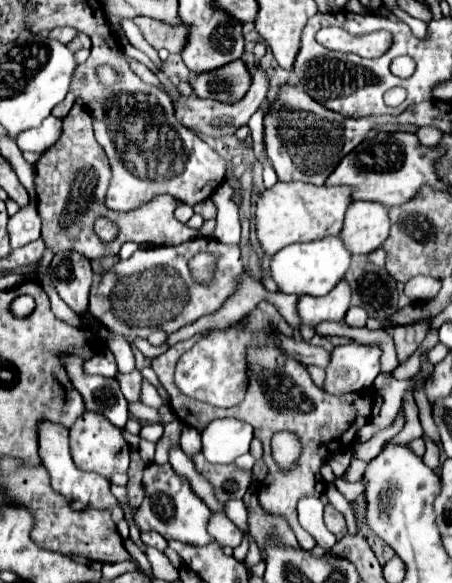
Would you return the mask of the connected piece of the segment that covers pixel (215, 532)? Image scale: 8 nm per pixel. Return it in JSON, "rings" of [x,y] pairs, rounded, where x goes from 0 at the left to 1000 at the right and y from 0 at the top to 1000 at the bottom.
{"rings":[[[473,878],[460,895],[460,916],[487,933],[487,937],[513,937],[522,940],[535,930],[535,913],[496,878]]]}

